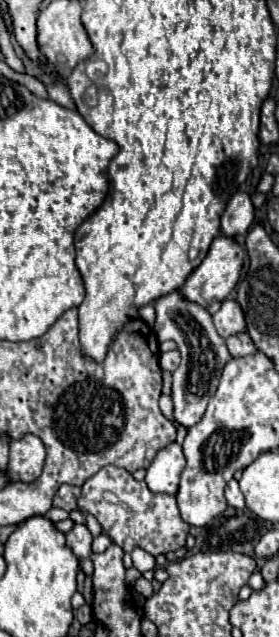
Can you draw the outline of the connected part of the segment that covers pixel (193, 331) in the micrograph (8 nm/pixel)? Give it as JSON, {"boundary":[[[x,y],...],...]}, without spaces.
{"boundary":[[[180,289],[156,299],[154,309],[156,309],[156,323],[152,329],[158,337],[158,341],[168,341],[168,339],[174,341],[182,355],[182,361],[172,375],[174,377],[172,401],[174,401],[176,421],[190,429],[194,423],[200,421],[202,413],[206,411],[208,399],[214,393],[214,389],[218,387],[222,369],[224,369],[226,361],[232,359],[232,355],[226,349],[226,341],[216,333],[210,313],[204,307],[200,307],[198,303],[188,301]]]}

